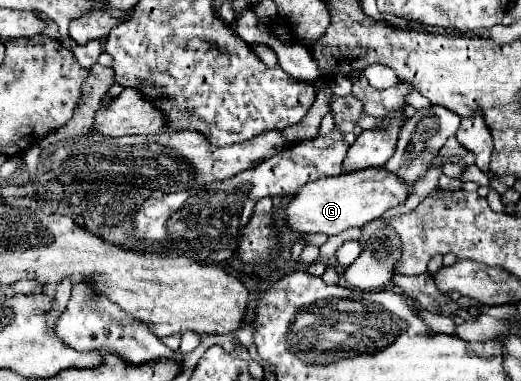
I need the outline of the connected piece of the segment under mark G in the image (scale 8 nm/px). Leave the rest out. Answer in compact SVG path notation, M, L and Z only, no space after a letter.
M383 166L357 170L335 178L321 178L317 182L305 184L295 194L285 210L285 218L289 228L301 234L341 234L347 228L363 226L371 220L377 220L389 208L401 206L409 198L411 188L413 184L405 184L403 178L395 178L395 174L391 174Z

